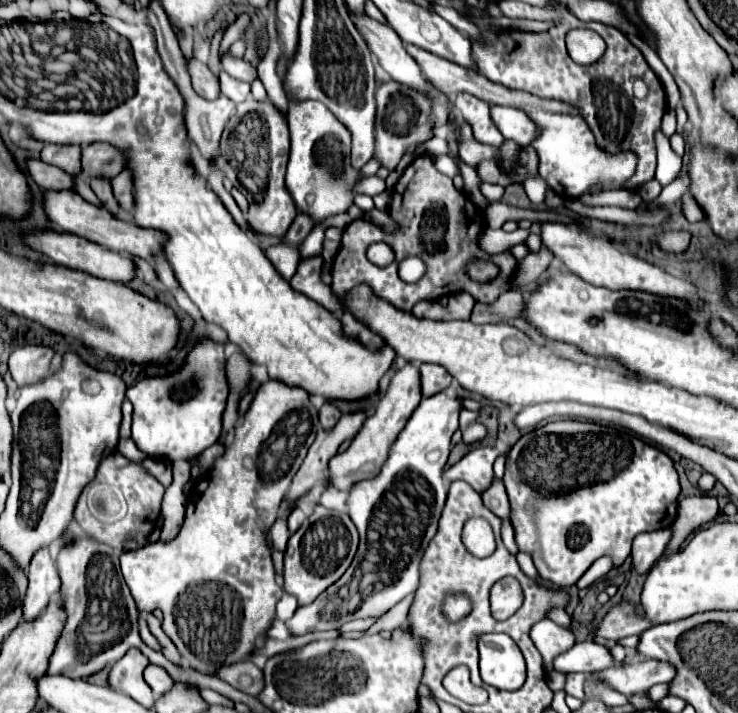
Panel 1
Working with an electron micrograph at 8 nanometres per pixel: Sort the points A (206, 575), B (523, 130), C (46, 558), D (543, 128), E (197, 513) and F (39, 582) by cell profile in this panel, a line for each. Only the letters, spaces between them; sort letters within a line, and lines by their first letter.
A E
B
C F
D

